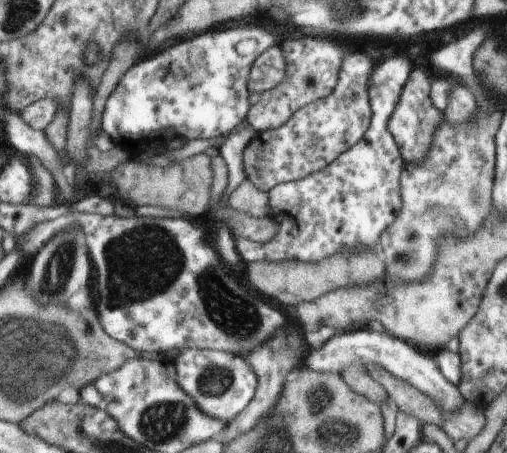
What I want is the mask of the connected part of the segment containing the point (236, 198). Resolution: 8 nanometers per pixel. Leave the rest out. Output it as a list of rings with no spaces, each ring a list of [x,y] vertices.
[[[245,179],[228,196],[228,208],[245,213],[248,217],[262,219],[270,214],[268,193],[257,190]]]

